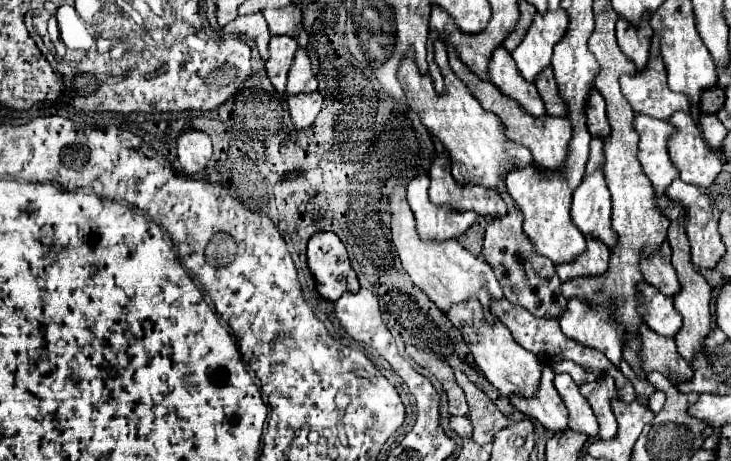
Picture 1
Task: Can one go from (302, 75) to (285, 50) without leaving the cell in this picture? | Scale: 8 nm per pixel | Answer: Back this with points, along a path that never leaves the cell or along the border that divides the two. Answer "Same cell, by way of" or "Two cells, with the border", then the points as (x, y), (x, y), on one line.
Two cells, with the border (285, 95), (288, 72), (291, 68), (296, 52), (298, 51), (298, 48), (300, 46)

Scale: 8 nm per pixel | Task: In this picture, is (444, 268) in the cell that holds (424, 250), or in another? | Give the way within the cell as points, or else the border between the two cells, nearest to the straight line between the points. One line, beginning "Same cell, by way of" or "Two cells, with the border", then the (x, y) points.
Same cell, by way of (436, 258)

